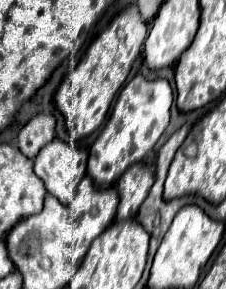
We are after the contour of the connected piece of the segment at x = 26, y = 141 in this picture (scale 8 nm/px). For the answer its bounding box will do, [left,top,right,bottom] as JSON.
[17,113,55,159]

